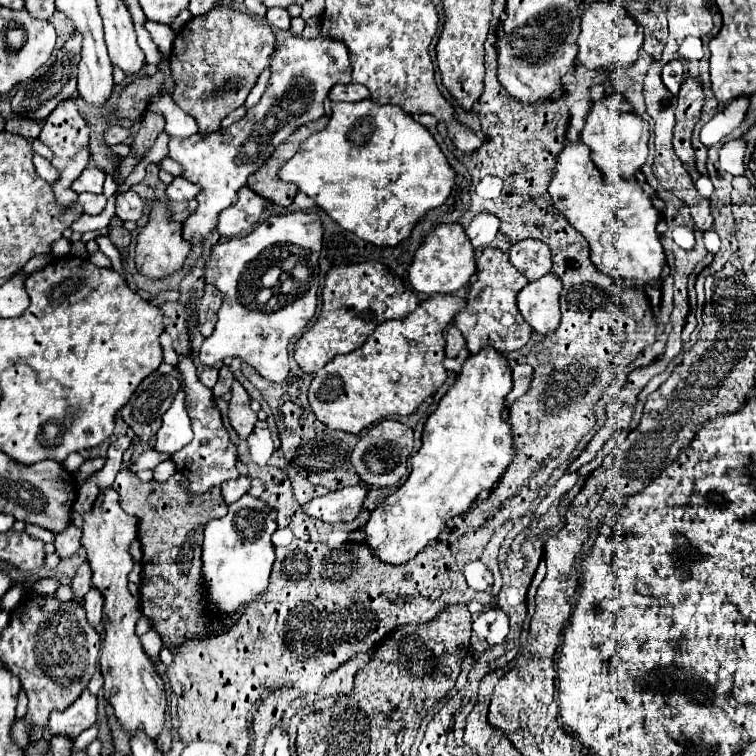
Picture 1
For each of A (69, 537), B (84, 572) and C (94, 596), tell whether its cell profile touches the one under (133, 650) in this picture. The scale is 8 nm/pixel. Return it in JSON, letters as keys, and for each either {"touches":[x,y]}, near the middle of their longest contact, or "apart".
{"A":{"touches":[80,538]},"B":{"touches":[92,572]},"C":{"touches":[103,600]}}

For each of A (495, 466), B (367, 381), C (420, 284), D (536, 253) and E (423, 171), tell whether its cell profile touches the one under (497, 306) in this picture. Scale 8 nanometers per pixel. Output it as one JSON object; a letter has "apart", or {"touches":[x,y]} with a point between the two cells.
{"A":{"touches":[493,348]},"B":{"touches":[459,311]},"C":{"touches":[477,269]},"D":{"touches":[515,267]},"E":"apart"}

